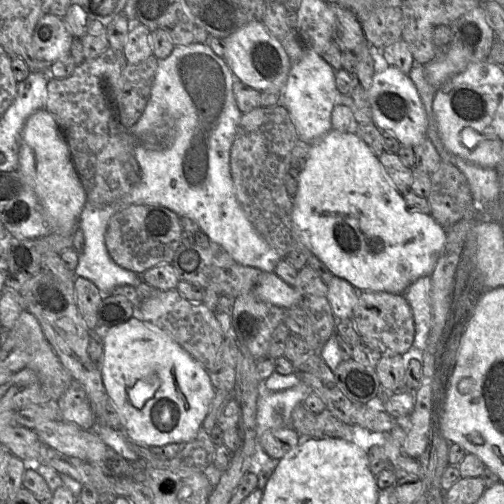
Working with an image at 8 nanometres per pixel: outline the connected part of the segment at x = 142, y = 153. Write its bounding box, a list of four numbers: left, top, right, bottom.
[74,43,283,295]

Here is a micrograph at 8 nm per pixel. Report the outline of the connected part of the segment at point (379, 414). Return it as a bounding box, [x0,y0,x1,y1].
[330,398,397,433]

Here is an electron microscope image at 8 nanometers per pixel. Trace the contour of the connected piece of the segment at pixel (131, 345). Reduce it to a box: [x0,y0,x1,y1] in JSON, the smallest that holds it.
[101,317,216,446]

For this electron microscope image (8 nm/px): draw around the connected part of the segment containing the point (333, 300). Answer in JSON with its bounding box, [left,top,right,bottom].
[327,276,360,319]

